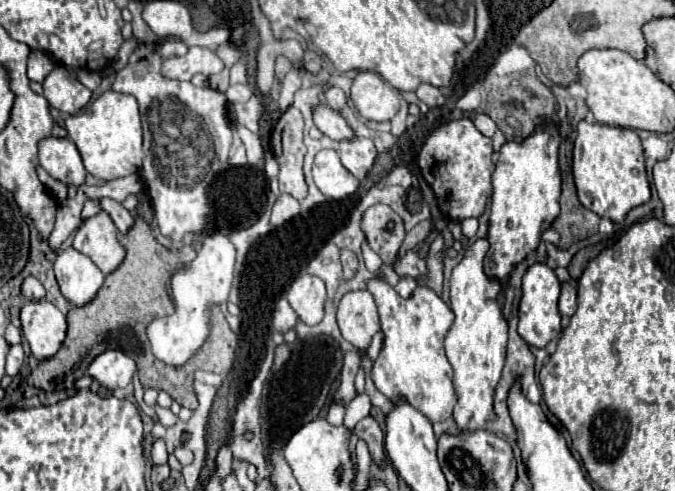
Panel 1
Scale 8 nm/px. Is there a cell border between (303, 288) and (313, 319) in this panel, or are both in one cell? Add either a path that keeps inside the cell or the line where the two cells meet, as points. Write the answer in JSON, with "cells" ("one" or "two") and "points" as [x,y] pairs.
{"cells":"one","points":[[308,304]]}

